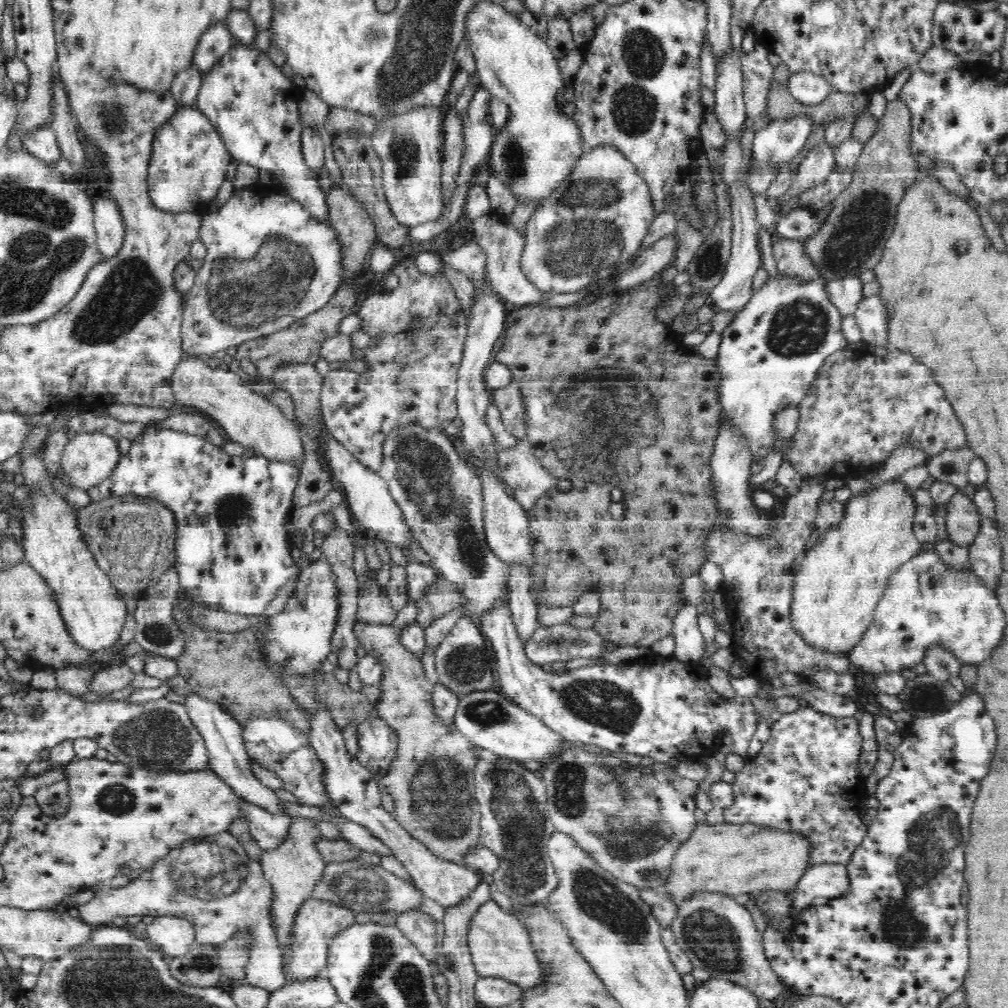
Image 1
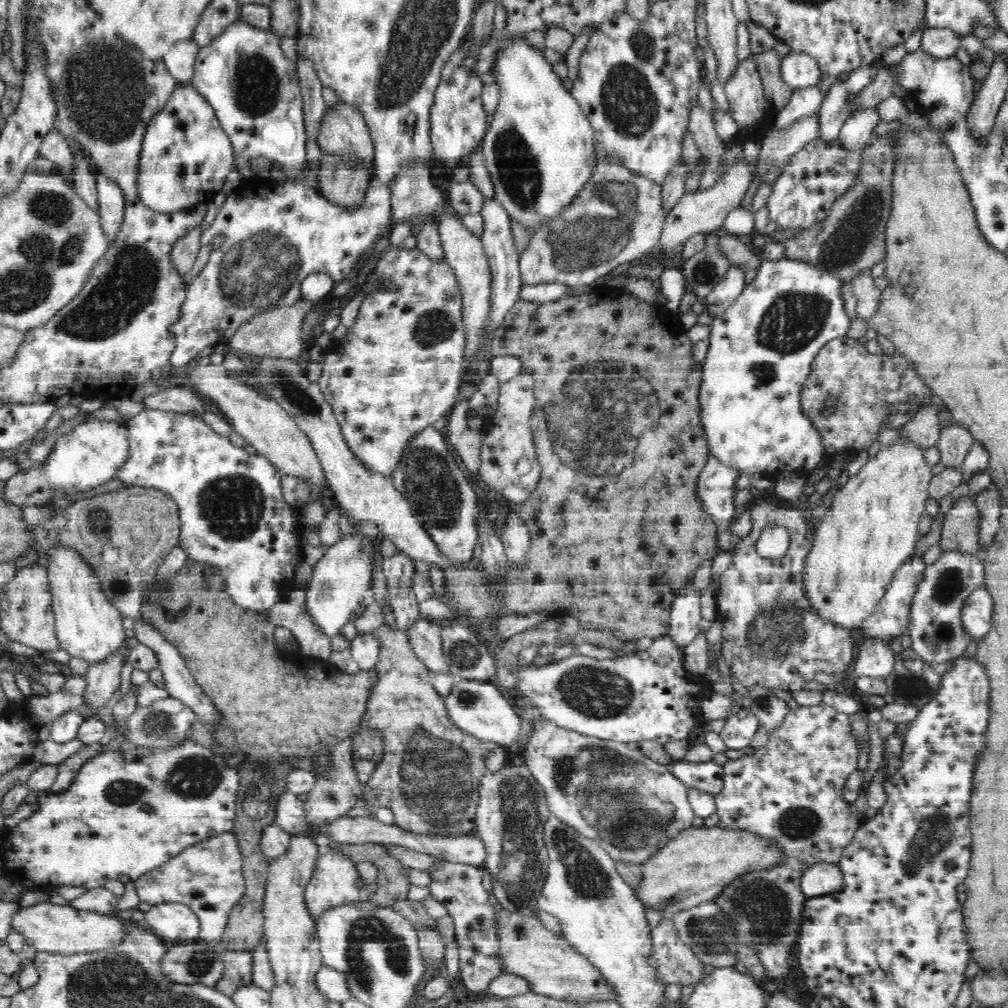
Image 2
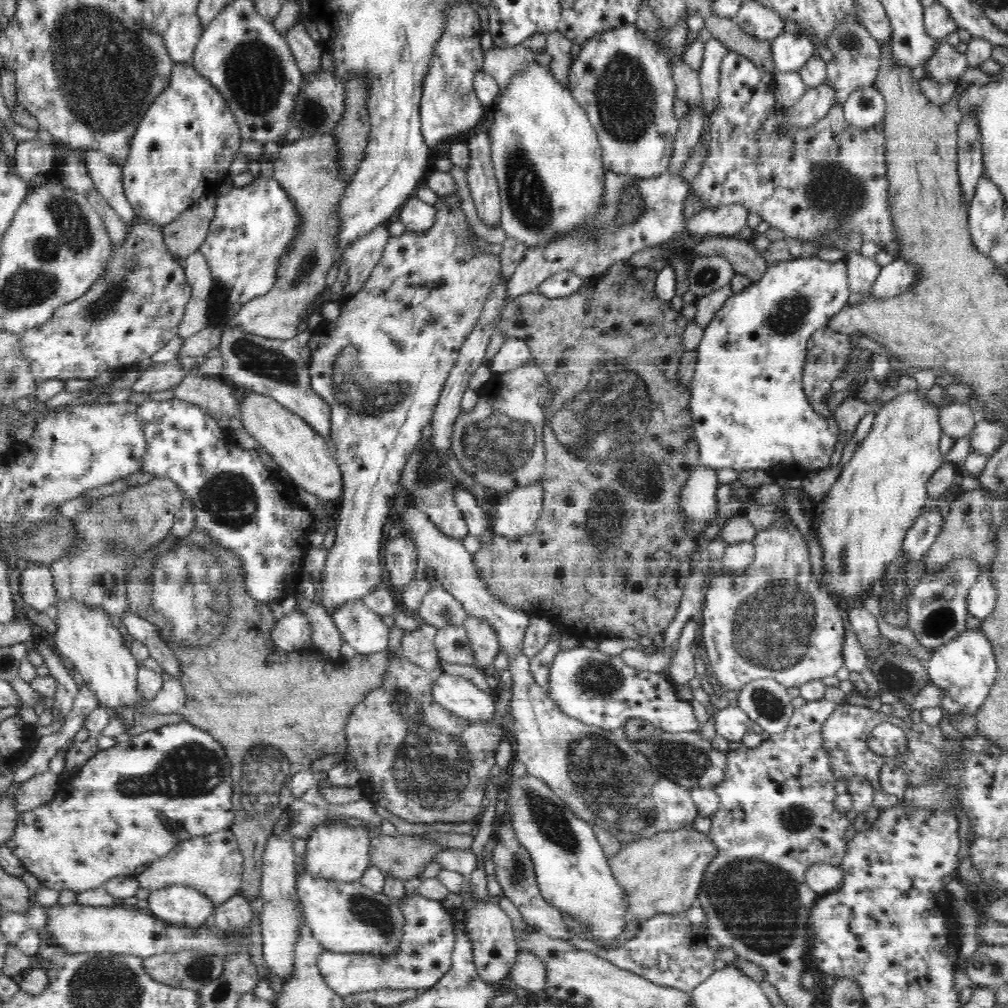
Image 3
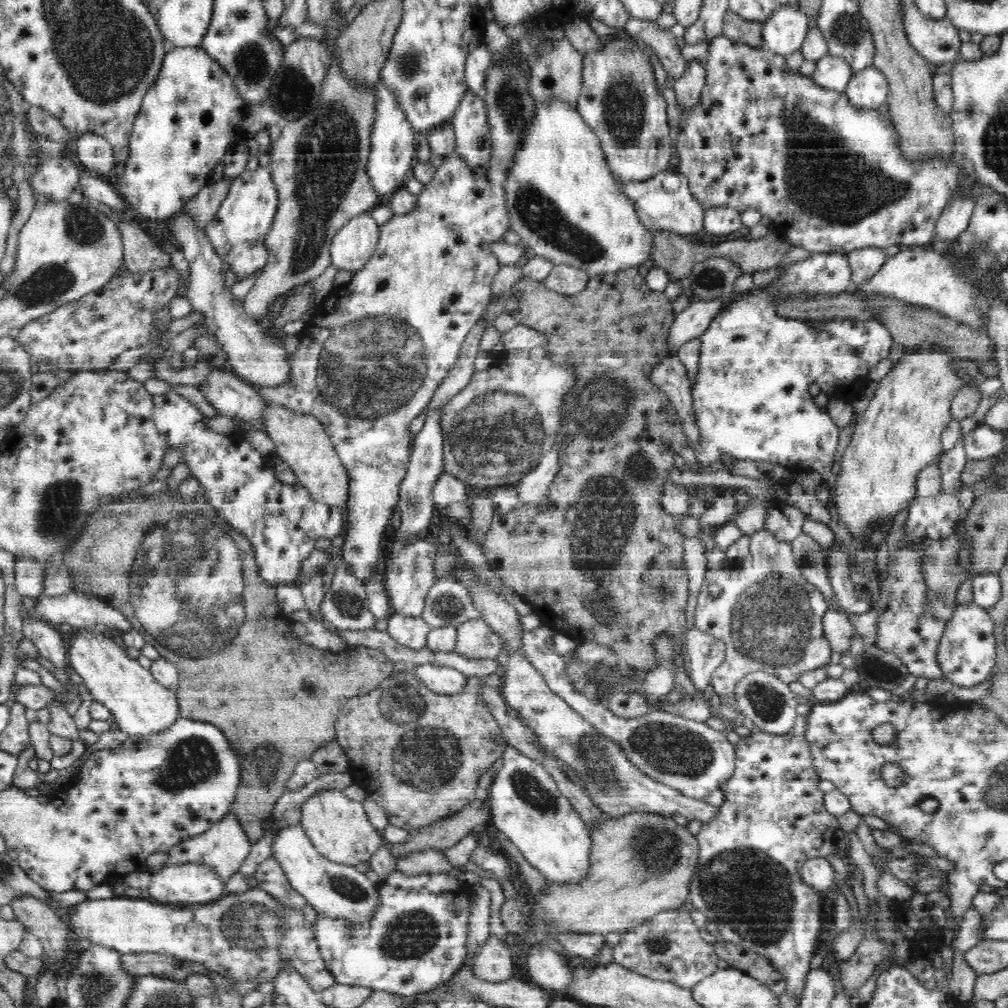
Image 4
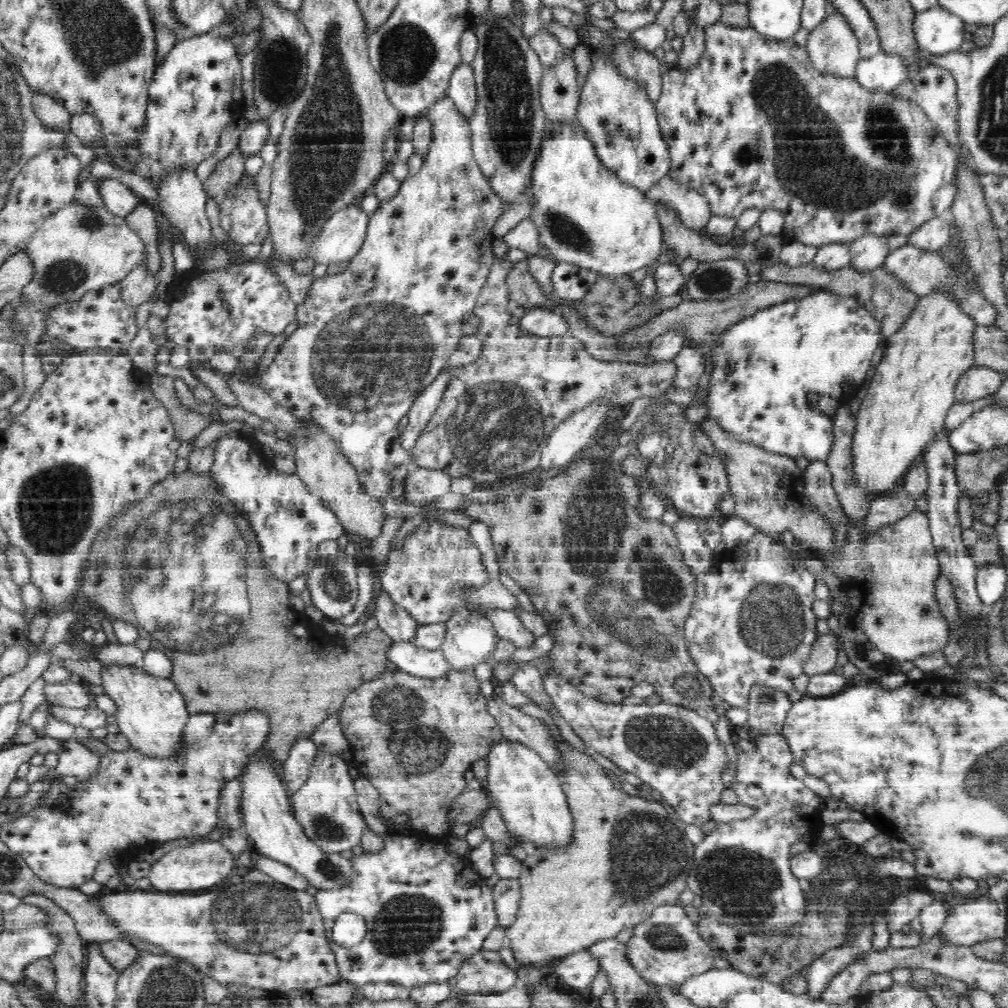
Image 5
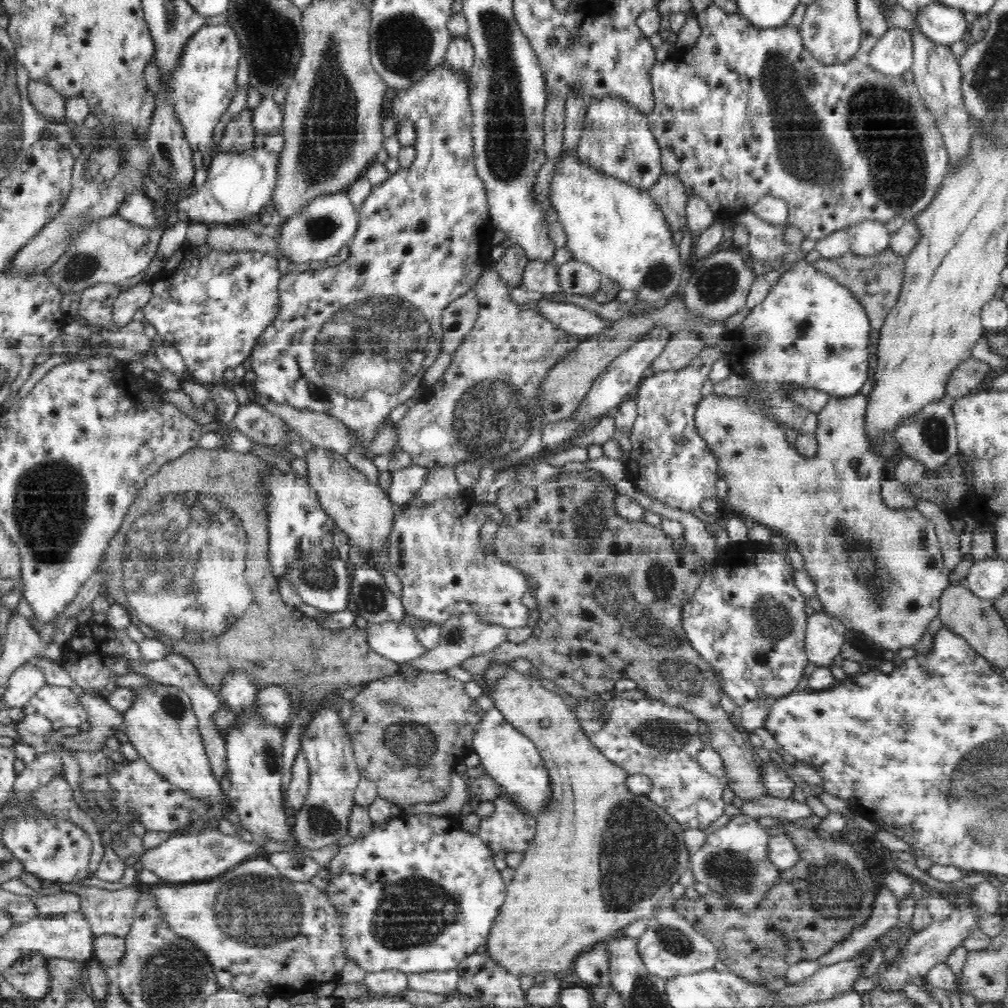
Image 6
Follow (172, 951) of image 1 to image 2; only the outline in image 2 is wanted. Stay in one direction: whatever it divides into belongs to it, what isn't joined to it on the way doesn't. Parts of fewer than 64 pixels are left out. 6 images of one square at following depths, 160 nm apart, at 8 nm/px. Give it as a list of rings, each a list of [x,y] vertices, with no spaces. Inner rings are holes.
[[[160,903],[145,913],[144,926],[168,944],[199,940],[200,923],[184,903]]]

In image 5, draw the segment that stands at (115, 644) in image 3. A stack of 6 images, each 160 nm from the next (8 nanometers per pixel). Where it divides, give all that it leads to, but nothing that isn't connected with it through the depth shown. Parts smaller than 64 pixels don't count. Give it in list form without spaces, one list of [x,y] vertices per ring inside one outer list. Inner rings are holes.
[[[112,662],[104,670],[104,694],[114,700],[118,707],[116,722],[120,732],[130,742],[129,748],[137,749],[146,756],[173,758],[182,744],[182,730],[191,715],[186,710],[182,693],[176,688],[171,678],[152,676],[150,673],[132,672],[126,666]]]

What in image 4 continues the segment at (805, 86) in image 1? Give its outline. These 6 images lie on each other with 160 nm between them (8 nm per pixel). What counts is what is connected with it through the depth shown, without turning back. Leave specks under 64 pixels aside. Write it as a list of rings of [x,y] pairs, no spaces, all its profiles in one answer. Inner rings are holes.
[[[780,5],[775,13],[770,14],[767,18],[768,22],[762,24],[762,38],[763,46],[768,51],[774,52],[776,55],[782,55],[782,58],[788,56],[794,50],[801,48],[802,43],[805,42],[806,35],[809,34],[808,24],[810,19],[804,13],[802,8],[796,5]]]

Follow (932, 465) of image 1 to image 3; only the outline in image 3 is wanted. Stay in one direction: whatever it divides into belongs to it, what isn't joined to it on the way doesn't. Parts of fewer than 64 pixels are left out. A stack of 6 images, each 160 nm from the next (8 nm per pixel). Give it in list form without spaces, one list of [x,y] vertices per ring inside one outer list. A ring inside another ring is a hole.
[[[958,402],[940,408],[938,419],[942,425],[942,434],[952,437],[954,442],[969,434],[977,423],[971,406]]]

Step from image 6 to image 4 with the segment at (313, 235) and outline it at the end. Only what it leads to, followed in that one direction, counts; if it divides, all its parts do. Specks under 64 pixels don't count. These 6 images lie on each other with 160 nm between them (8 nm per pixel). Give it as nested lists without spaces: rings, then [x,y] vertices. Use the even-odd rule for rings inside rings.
[[[370,212],[346,223],[330,245],[331,264],[339,270],[357,273],[376,251],[379,226]]]

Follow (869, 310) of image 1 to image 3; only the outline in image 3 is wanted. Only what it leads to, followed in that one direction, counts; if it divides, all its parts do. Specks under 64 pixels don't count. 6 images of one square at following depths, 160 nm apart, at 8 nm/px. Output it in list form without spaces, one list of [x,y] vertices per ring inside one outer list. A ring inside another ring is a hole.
[[[851,252],[846,260],[850,292],[869,294],[882,266],[876,259]]]

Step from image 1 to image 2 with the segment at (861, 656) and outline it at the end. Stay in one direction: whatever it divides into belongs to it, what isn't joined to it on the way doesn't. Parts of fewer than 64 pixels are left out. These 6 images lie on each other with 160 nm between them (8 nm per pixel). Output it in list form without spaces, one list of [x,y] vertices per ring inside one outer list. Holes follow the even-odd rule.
[[[912,556],[908,559],[908,562],[902,563],[897,568],[897,571],[893,574],[892,582],[887,586],[875,612],[862,623],[860,636],[856,634],[854,638],[868,637],[880,639],[882,643],[890,644],[892,640],[898,640],[900,634],[908,634],[908,604],[912,604],[912,597],[917,589],[916,586],[923,579],[925,566],[924,559]],[[982,586],[968,596],[966,605],[962,608],[962,623],[970,634],[970,640],[982,639],[988,635],[993,624],[991,621],[994,612],[993,596]]]

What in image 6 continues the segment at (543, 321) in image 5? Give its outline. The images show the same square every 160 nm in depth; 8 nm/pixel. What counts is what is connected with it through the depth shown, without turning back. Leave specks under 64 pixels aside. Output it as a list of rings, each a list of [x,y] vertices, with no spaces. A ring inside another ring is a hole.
[[[542,298],[535,309],[548,323],[566,332],[568,335],[581,339],[596,335],[610,328],[614,322],[605,320],[592,311],[572,303],[550,301]]]

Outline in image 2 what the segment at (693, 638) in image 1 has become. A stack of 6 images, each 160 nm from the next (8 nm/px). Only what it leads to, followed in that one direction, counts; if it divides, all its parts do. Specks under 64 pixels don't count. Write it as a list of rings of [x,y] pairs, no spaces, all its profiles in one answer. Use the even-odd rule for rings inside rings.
[[[691,582],[685,586],[682,594],[677,596],[671,609],[668,635],[681,641],[698,636],[698,622],[702,620],[701,593]]]

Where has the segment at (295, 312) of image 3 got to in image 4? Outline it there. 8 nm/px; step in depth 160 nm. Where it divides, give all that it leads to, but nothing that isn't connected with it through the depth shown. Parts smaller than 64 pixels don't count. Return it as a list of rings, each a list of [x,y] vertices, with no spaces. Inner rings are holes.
[[[338,54],[330,55],[330,60],[316,102],[296,120],[285,122],[280,137],[272,143],[269,169],[277,189],[277,209],[271,229],[265,236],[266,248],[270,254],[266,266],[242,301],[246,313],[258,318],[256,322],[268,322],[264,321],[264,316],[270,312],[268,308],[276,298],[288,294],[290,288],[310,282],[322,274],[331,265],[329,248],[333,236],[354,217],[370,212],[370,204],[378,204],[378,195],[374,195],[374,187],[370,187],[366,176],[370,134],[375,124],[375,88],[368,89],[366,85],[358,85],[356,81],[348,79],[340,67]]]

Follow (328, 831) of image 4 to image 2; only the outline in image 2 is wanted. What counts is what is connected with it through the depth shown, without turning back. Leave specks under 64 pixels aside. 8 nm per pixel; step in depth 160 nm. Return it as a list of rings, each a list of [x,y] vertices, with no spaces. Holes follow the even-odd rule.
[[[334,845],[330,846],[330,850],[318,858],[317,871],[314,872],[313,879],[310,880],[305,891],[306,908],[310,911],[310,918],[314,919],[314,922],[317,922],[326,911],[333,910],[334,907],[340,907],[344,903],[356,903],[368,896],[368,893],[359,890],[359,886],[357,886],[361,878],[357,864],[343,852],[339,852],[339,848],[335,848]]]

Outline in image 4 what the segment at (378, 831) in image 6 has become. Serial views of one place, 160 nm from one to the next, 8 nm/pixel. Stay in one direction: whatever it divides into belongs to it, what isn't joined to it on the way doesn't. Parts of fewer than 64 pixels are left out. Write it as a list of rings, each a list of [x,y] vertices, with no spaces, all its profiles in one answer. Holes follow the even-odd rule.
[[[394,870],[382,882],[382,886],[377,887],[380,903],[377,904],[376,914],[368,923],[352,927],[354,935],[348,935],[346,926],[338,922],[338,919],[328,919],[326,915],[317,916],[315,936],[328,971],[334,975],[336,983],[365,986],[374,991],[391,992],[403,997],[441,986],[462,968],[469,954],[468,918],[472,910],[470,887],[454,878],[450,872],[406,876]]]

